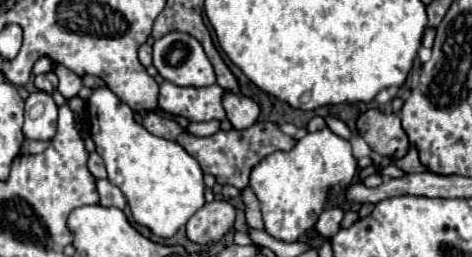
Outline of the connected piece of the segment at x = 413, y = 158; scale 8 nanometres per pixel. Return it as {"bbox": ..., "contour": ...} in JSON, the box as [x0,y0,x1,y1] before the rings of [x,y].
{"bbox":[396,144,428,174],"contour":[[[414,144],[410,146],[410,152],[404,158],[396,160],[396,166],[402,168],[404,172],[408,172],[408,174],[412,174],[412,172],[428,172],[428,168],[424,168],[424,164],[420,164],[418,150],[414,148]]]}

